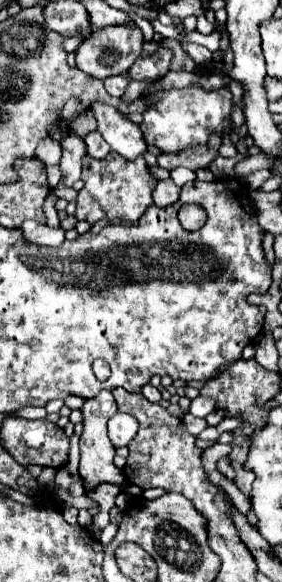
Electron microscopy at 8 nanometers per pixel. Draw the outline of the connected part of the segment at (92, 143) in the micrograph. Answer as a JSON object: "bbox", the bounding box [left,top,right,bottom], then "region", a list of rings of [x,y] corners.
{"bbox":[86,131,110,159],"region":[[[92,131],[86,135],[86,153],[94,159],[104,159],[110,153],[110,145],[102,139],[102,135],[98,131]]]}

